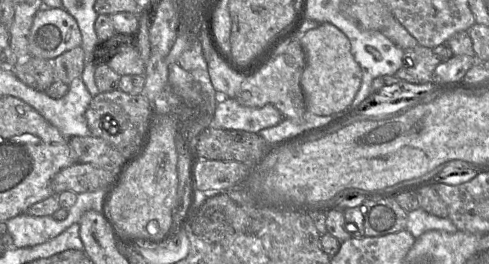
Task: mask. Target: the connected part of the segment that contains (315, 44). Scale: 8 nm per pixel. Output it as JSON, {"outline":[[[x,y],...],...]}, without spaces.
{"outline":[[[322,23],[317,29],[308,31],[299,42],[306,55],[306,66],[300,84],[307,111],[317,116],[329,116],[342,112],[351,105],[362,82],[362,70],[351,52],[349,39],[334,25]]]}

